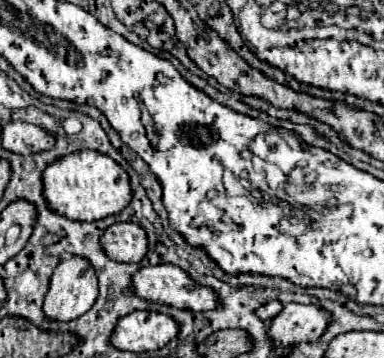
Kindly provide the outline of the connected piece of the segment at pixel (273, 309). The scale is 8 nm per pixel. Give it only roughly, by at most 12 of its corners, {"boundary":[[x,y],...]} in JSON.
{"boundary":[[280,301],[262,305],[256,313],[262,321],[272,321],[280,311]]}

